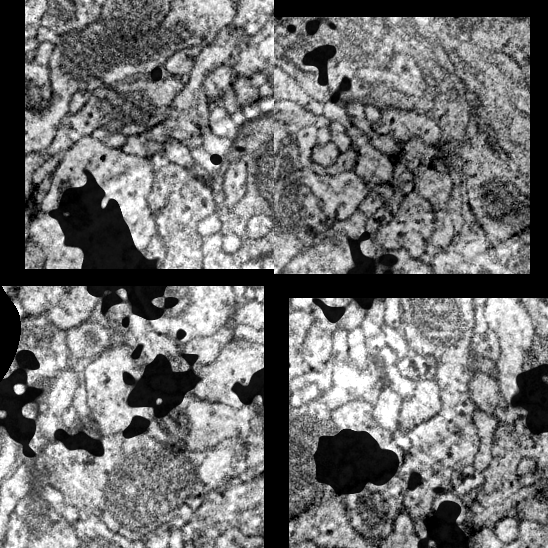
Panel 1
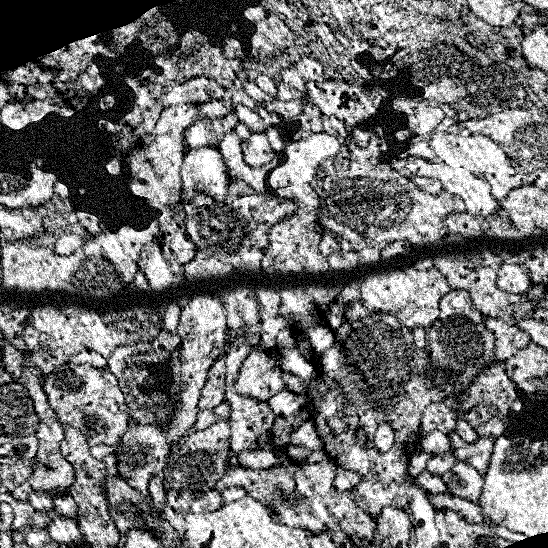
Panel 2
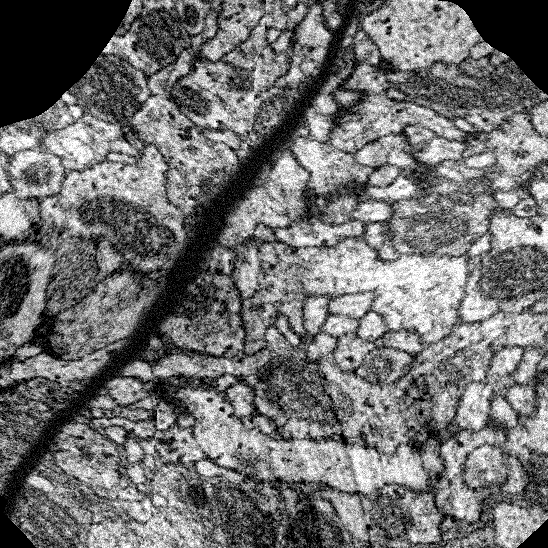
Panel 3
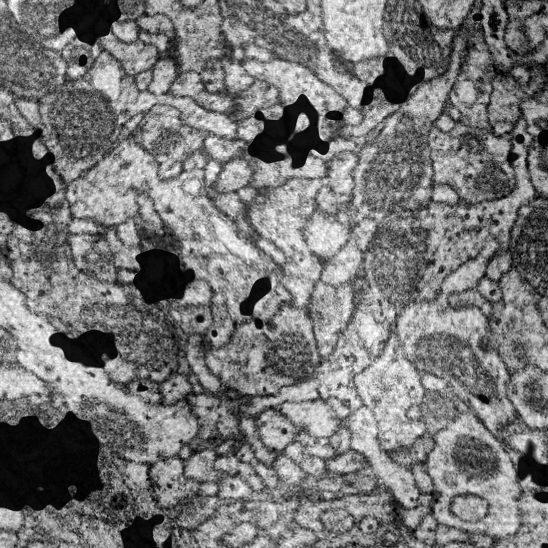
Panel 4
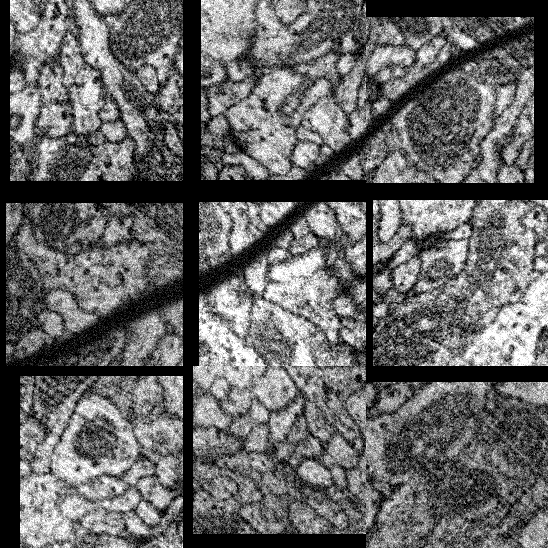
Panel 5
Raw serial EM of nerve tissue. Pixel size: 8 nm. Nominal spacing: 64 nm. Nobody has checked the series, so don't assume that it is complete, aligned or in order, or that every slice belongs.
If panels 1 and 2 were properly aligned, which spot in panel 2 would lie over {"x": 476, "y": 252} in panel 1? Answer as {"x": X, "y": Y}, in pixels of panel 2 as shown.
{"x": 431, "y": 119}

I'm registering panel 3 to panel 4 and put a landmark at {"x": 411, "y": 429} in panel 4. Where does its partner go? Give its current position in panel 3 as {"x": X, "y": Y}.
{"x": 67, "y": 328}

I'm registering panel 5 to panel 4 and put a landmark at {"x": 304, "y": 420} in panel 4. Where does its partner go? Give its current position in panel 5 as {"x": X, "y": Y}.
{"x": 254, "y": 371}

